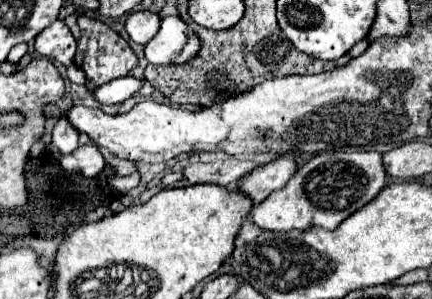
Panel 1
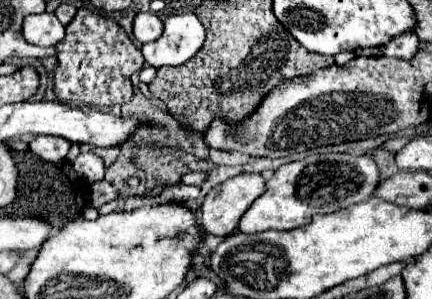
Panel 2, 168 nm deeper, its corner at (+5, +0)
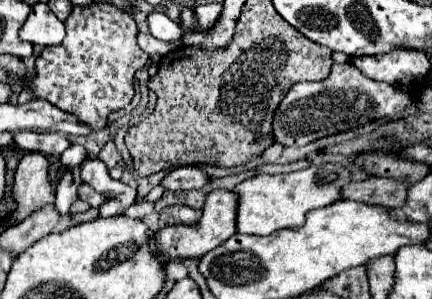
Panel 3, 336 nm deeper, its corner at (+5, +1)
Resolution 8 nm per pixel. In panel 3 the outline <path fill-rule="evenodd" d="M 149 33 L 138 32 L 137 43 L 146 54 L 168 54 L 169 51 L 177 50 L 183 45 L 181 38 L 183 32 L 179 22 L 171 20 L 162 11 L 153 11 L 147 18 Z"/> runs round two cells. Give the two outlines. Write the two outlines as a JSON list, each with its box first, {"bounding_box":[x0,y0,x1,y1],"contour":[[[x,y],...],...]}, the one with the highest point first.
[{"bounding_box":[147,11,183,44],"contour":[[[162,11],[151,12],[147,18],[147,23],[149,25],[149,34],[157,40],[173,44],[175,41],[181,41],[183,37],[179,22],[171,20]]]},{"bounding_box":[137,32,183,55],"contour":[[[138,32],[137,34],[137,43],[138,47],[141,48],[141,50],[144,50],[144,53],[146,54],[160,54],[165,55],[168,54],[169,51],[177,50],[179,47],[183,45],[183,42],[181,41],[175,41],[175,43],[166,43],[160,40],[157,40],[157,38],[154,38],[149,33],[142,33]]]}]

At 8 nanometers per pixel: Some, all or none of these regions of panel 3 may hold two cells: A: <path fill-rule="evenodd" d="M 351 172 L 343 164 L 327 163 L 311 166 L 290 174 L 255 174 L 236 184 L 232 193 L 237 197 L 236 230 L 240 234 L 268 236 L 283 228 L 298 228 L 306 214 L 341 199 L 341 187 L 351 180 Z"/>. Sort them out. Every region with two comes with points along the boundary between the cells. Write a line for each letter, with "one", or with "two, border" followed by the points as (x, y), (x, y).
A: one

